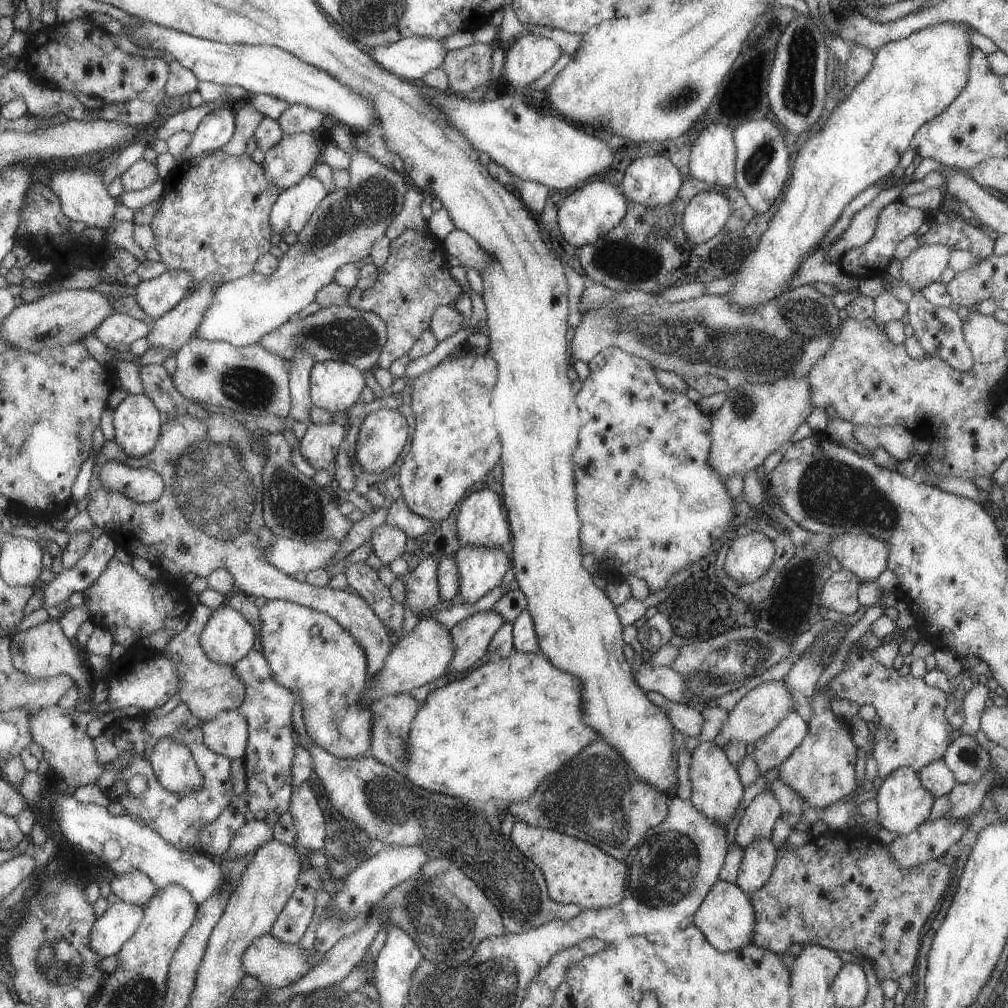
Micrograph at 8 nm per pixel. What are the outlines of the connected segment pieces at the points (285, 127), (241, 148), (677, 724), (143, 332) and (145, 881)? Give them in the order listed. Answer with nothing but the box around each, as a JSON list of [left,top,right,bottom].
[[277,104,324,134],[220,102,264,155],[648,691,704,738],[95,311,150,348],[112,870,158,906]]

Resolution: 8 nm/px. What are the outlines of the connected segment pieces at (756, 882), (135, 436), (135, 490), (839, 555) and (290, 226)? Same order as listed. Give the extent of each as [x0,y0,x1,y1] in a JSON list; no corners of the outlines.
[[736,838,777,895],[114,395,162,458],[101,460,166,503],[827,534,890,581],[269,174,329,235]]

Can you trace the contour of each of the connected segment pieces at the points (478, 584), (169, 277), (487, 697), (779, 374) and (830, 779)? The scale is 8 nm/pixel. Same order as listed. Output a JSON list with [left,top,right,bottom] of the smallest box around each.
[[454,546,510,606],[136,270,196,320],[403,651,599,807],[571,285,842,387],[778,686,856,808]]

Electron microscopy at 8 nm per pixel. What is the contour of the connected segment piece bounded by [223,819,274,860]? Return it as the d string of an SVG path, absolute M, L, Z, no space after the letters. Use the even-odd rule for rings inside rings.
M253 819L246 821L244 826L232 837L223 859L234 860L255 852L262 844L274 838L273 828L265 821Z

